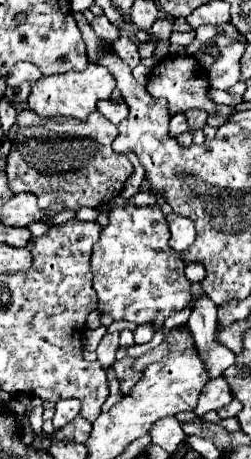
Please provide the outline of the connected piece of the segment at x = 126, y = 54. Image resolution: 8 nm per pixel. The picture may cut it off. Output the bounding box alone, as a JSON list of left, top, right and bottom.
[112,37,140,69]

